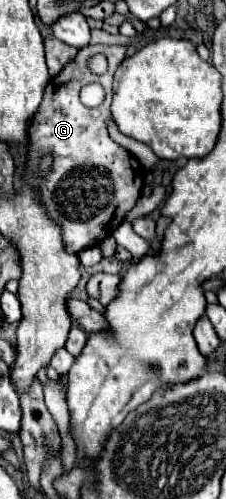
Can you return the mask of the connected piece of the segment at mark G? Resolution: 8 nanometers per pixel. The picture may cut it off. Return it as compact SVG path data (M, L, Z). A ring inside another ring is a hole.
M85 46L77 52L77 56L65 64L65 68L53 76L45 88L45 96L39 108L39 114L35 114L35 124L31 124L31 142L35 142L35 148L39 150L51 150L55 154L55 170L51 170L51 178L47 178L47 186L43 186L43 202L47 202L47 210L51 210L53 218L59 218L63 226L63 242L67 242L67 250L73 254L95 246L109 238L113 230L125 220L125 214L135 206L137 198L141 196L143 190L143 178L145 178L145 168L139 164L139 160L127 152L123 146L119 146L107 130L107 120L111 118L111 84L113 84L113 74L121 60L127 56L127 46ZM103 52L109 60L109 70L103 76L95 76L87 70L85 62L91 54ZM99 82L105 88L105 100L97 108L87 108L79 100L79 90L85 84Z

